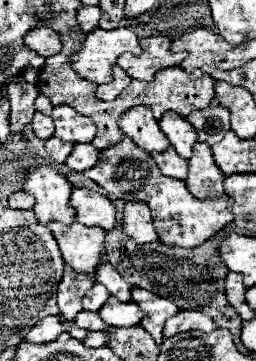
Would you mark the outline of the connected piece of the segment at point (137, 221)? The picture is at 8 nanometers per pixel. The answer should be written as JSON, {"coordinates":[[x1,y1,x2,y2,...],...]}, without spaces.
{"coordinates":[[144,201,126,203,122,227,124,227,124,233,130,235,140,245,158,239,156,229,154,229,154,221,152,221,152,213,150,213,148,205,144,205]]}

